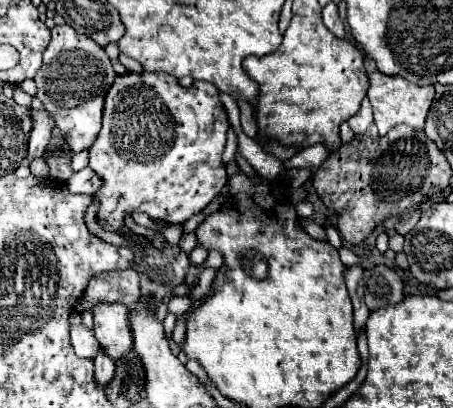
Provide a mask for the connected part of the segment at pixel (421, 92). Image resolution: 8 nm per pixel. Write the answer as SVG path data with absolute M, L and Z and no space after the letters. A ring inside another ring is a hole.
M370 56L364 58L364 68L366 68L366 74L370 78L368 98L370 98L372 108L374 108L374 124L378 126L378 132L384 136L396 124L408 124L416 130L422 130L426 116L428 116L428 110L430 110L432 100L434 100L434 86L414 86L406 78L386 76L376 68L376 64Z

